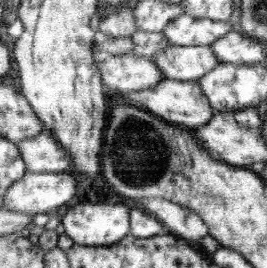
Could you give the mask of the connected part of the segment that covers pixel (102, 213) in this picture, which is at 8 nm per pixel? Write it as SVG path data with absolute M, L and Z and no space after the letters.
M77 205L73 211L65 213L63 225L60 224L60 231L67 233L77 245L87 247L104 247L119 243L119 240L127 237L131 231L131 214L129 207L125 205Z

